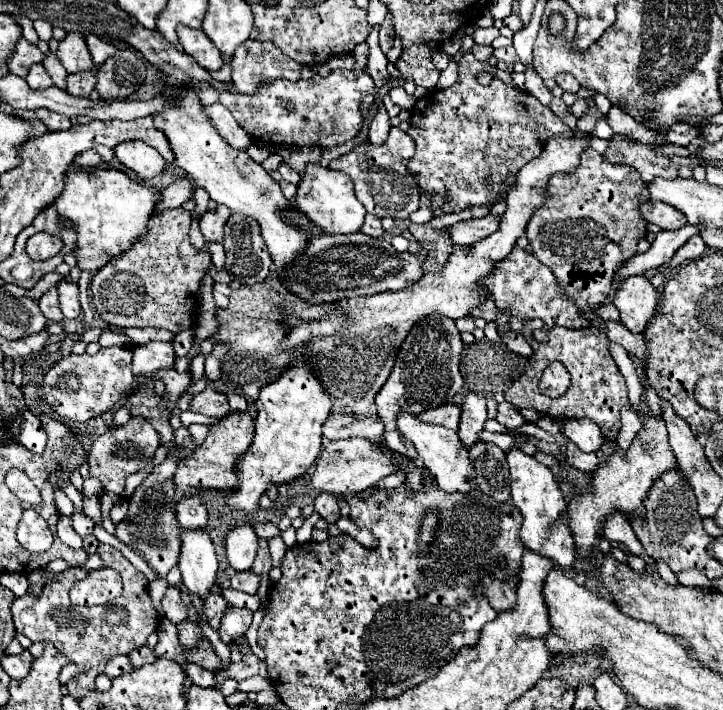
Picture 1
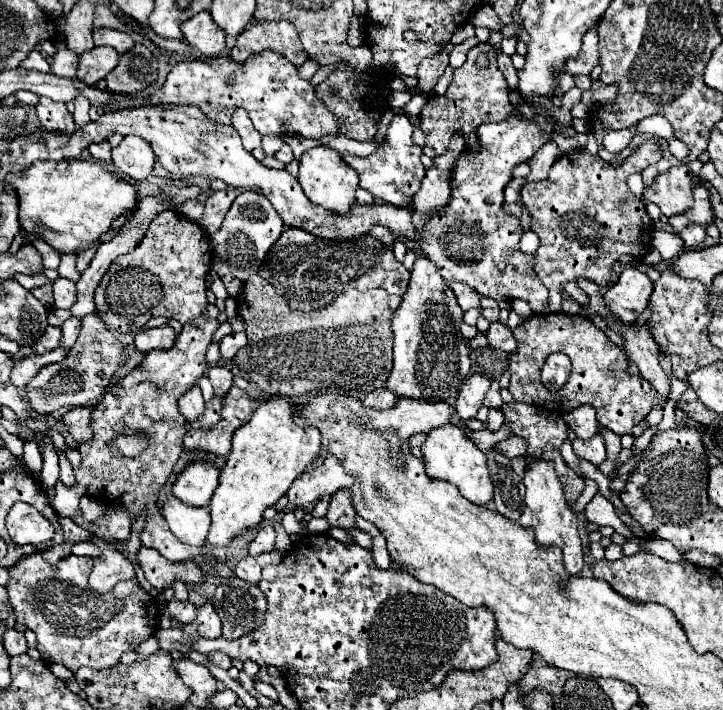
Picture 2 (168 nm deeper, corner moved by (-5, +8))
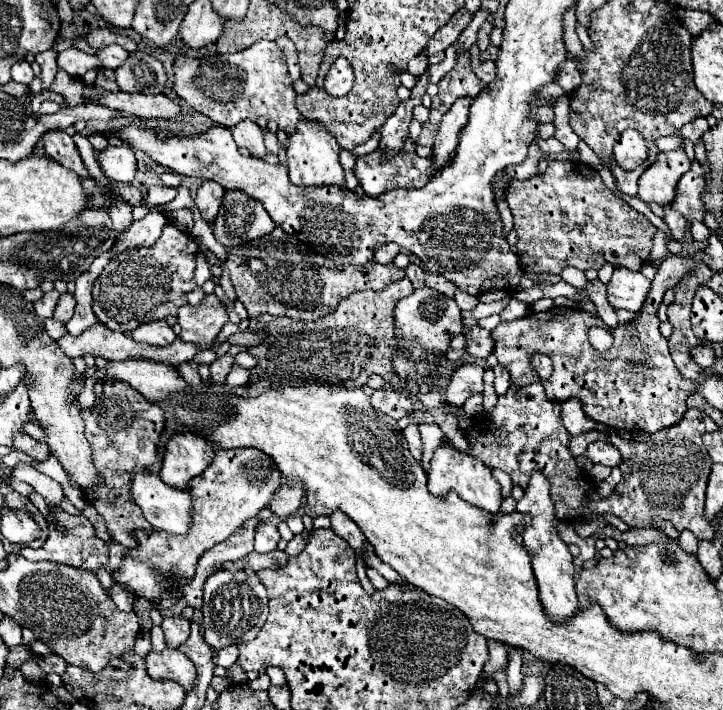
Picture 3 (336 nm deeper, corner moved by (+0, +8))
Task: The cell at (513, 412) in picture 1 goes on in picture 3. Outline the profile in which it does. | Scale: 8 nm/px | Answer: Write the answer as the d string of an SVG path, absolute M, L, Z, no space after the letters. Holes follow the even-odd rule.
M498 364L498 366L494 366L494 368L492 368L492 372L494 372L494 376L496 376L496 380L494 380L496 394L498 394L498 396L502 396L502 394L510 388L510 372L508 372L506 368L502 368L500 364Z

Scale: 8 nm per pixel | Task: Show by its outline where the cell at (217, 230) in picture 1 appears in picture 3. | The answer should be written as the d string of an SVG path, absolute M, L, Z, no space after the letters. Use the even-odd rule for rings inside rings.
M202 182L202 186L198 188L194 202L206 222L212 222L216 218L218 208L222 204L222 196L224 196L224 188L216 182Z

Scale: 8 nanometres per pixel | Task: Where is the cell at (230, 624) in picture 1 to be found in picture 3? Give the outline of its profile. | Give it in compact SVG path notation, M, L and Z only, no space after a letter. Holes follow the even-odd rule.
M254 570L238 572L214 572L204 584L204 606L202 606L202 630L204 640L212 650L222 650L230 644L252 640L264 626L268 616L266 588L258 580Z

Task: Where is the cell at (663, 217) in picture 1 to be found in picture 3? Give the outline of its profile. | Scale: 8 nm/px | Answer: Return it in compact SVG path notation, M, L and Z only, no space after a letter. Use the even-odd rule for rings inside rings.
M684 148L672 152L658 152L656 162L646 168L638 180L638 198L644 202L656 202L660 206L670 204L676 194L676 182L690 168L690 158Z

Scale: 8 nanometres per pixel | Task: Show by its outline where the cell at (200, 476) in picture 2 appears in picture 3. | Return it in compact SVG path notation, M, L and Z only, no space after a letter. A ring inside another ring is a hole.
M192 432L174 434L164 448L160 478L174 488L186 488L188 482L202 474L214 460L214 448L210 442Z

